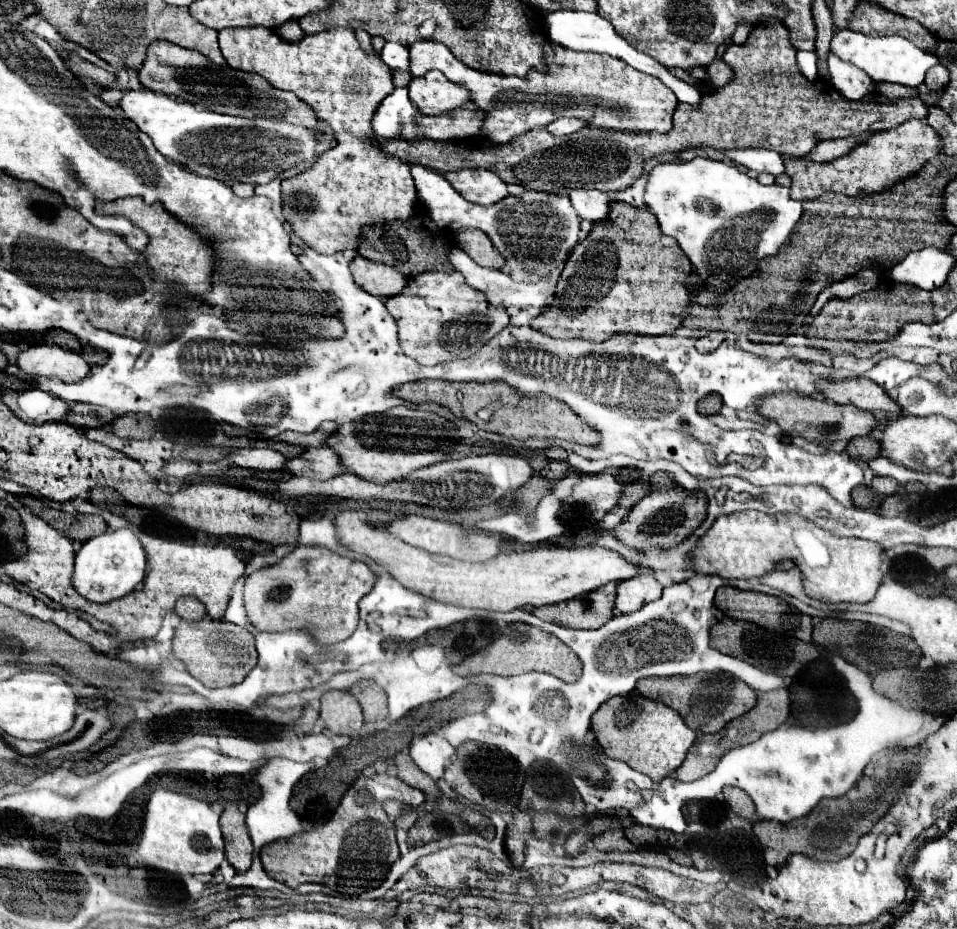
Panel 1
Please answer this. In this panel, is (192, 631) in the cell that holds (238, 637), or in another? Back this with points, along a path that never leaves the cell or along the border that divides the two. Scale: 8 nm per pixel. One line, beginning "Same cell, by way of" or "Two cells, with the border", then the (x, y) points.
Same cell, by way of (215, 637)

